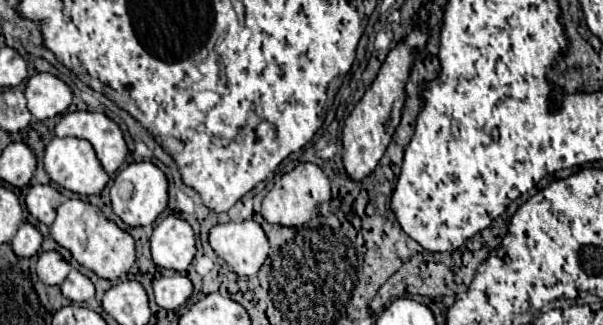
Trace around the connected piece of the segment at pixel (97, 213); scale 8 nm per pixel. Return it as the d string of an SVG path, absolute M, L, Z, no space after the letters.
M79 198L65 200L59 206L57 218L51 224L51 238L59 246L69 250L71 256L81 266L93 270L99 278L105 278L105 280L121 278L123 274L127 274L127 270L135 262L135 240L125 230L121 230L117 224L109 222L97 206L87 204Z

